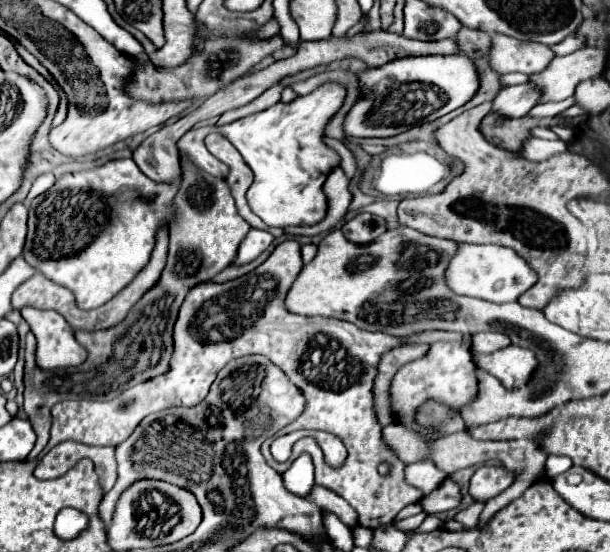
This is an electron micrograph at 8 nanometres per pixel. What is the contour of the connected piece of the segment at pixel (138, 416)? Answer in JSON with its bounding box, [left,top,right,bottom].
[41,241,463,529]

